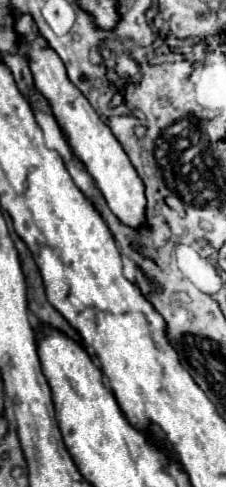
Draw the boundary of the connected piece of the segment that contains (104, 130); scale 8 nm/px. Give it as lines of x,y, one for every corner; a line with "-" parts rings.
22,16
16,24
16,30
24,36
24,40
28,44
30,68
34,74
36,88
48,98
48,102
54,110
54,116
70,142
70,148
84,162
88,174
96,180
110,210
120,218
120,222
140,230
144,226
144,206
146,206
144,184
138,178
138,174
136,174
134,166
130,164
126,152
122,150
120,142
114,138
110,128
98,118
98,114
94,112
90,102
82,96
82,92
68,80
64,64
58,58
58,54
54,54
54,50
48,48
48,44
44,42
44,38
38,32
32,32
32,18

